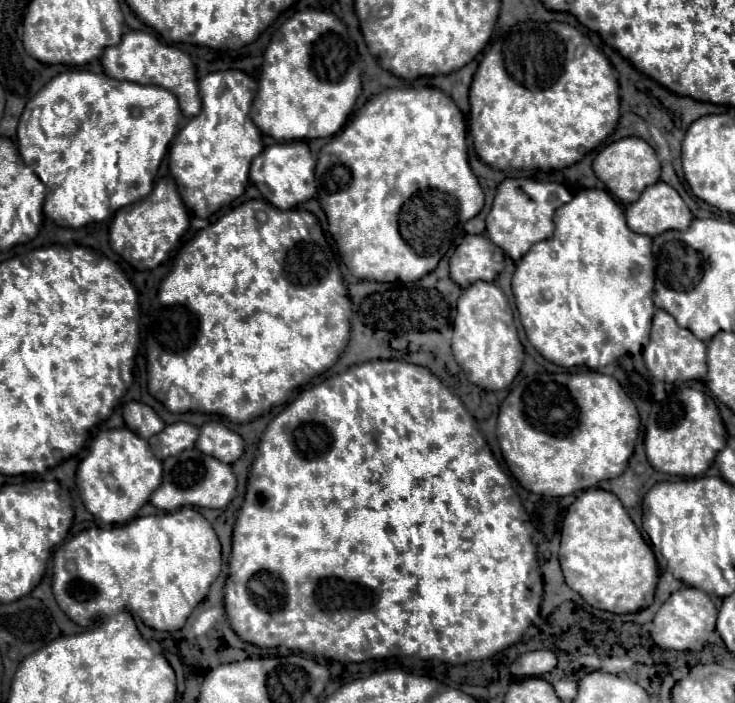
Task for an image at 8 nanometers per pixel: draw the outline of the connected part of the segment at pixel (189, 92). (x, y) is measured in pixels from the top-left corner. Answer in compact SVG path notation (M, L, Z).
M143 31L125 33L119 45L105 49L101 65L103 71L113 79L133 81L143 85L159 85L163 89L169 89L179 99L183 117L195 117L201 111L199 87L197 87L197 77L195 77L195 67L191 63L191 57L173 45L161 43L157 37L149 33Z

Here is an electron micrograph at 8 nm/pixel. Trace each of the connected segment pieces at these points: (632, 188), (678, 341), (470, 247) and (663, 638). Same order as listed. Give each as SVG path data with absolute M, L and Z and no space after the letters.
M625 137L625 139L619 139L619 141L607 145L603 151L599 151L599 155L593 161L593 171L605 183L605 187L611 191L611 195L615 195L621 203L629 205L635 199L639 199L639 195L643 193L645 187L659 181L661 163L657 161L657 155L647 141L643 141L639 137Z
M657 309L657 315L653 317L653 331L651 341L643 349L643 359L649 369L649 373L665 383L675 381L691 381L691 379L705 379L707 375L707 361L705 361L705 343L697 339L689 329L683 329L677 325L677 321L663 309Z
M465 235L449 261L451 279L463 289L475 281L495 281L503 269L503 259L503 251L487 235Z
M683 587L675 591L657 611L653 619L653 641L661 649L675 649L675 651L701 651L707 643L709 635L715 631L717 609L709 595L695 587Z

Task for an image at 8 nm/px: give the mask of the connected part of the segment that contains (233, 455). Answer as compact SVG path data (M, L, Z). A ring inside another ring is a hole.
M209 421L201 427L195 447L201 453L211 455L211 457L231 465L243 453L243 439L235 431L227 429L223 423Z

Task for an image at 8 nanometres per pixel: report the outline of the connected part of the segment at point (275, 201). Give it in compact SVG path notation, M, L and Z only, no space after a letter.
M305 141L293 143L275 143L257 155L251 163L249 179L263 193L263 197L277 209L293 209L299 203L305 203L315 197L315 159Z

